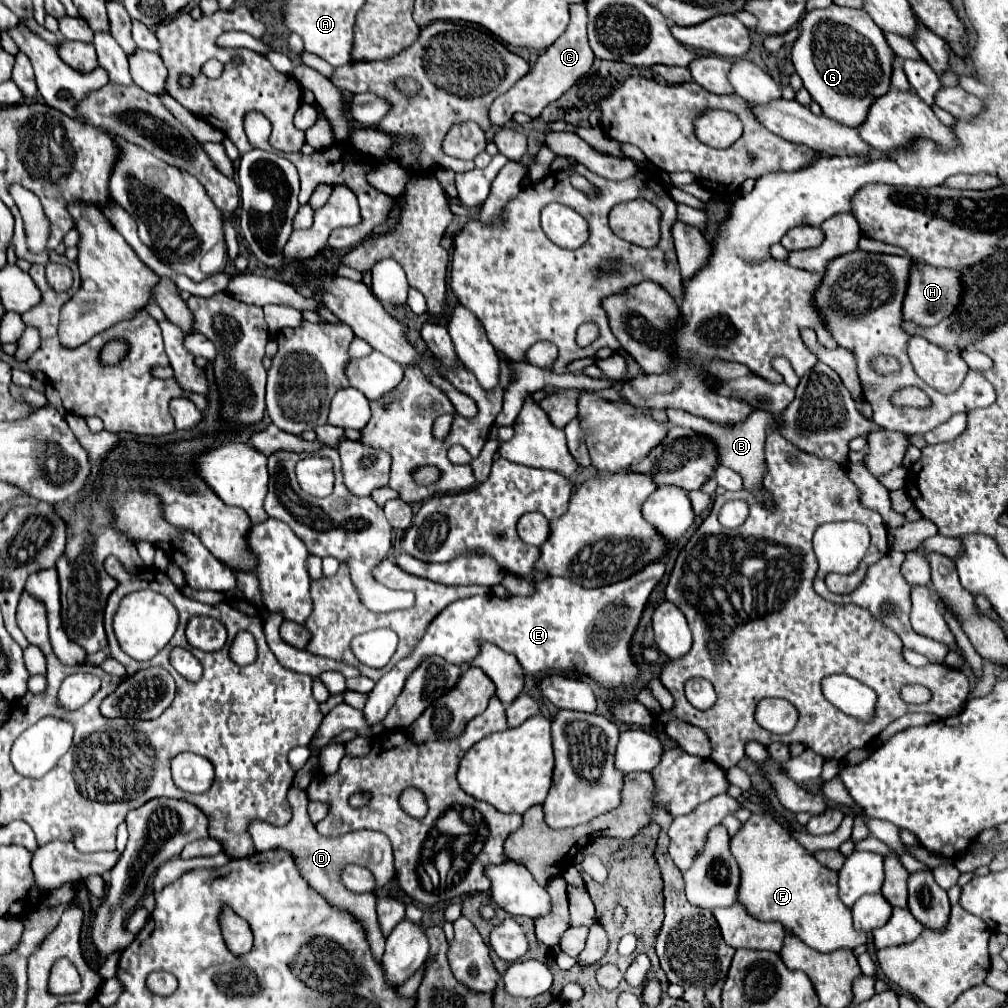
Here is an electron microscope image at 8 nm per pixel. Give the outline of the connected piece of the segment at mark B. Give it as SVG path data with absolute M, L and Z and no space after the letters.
M666 409L668 421L672 425L680 425L680 427L688 427L696 433L704 433L708 437L712 437L712 441L716 441L716 445L720 445L720 465L734 469L742 481L744 481L744 489L750 491L754 495L754 499L766 507L766 509L774 509L774 501L772 495L764 489L762 485L762 477L766 471L766 461L764 461L764 441L766 441L766 427L772 423L774 415L770 413L762 413L762 411L754 411L750 417L746 417L742 423L736 425L720 425L714 421L708 421L704 417L696 417L692 413L686 413L682 409Z

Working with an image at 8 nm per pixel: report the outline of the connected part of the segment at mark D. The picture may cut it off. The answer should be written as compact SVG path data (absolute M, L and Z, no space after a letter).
M291 787L287 794L288 802L291 809L294 809L294 817L288 825L284 827L274 827L270 823L262 823L262 821L254 821L250 825L250 835L254 839L254 847L256 851L268 851L268 849L276 849L276 847L284 847L290 849L292 855L298 859L300 871L304 873L306 881L324 897L328 897L328 901L332 901L332 905L354 913L360 923L364 925L366 933L368 933L368 943L370 949L374 953L374 957L380 961L384 955L384 941L386 937L380 931L380 923L376 921L376 897L374 893L352 893L348 891L342 883L340 883L340 873L344 869L344 865L354 863L354 865L362 865L366 869L372 871L374 879L376 879L376 889L382 889L392 877L394 877L394 855L392 855L392 845L390 839L380 833L380 831L352 831L340 837L324 837L316 831L314 823L308 817L308 795L306 791Z

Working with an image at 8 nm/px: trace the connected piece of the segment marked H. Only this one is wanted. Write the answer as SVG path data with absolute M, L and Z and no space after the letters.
M918 263L912 271L912 281L904 299L904 321L910 321L918 327L934 327L944 317L948 317L948 313L952 313L956 299L960 299L960 279L956 277L954 269L938 269L926 263Z

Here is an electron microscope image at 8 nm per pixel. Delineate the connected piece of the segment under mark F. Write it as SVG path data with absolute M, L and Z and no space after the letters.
M752 815L740 831L732 837L732 855L740 865L740 903L754 913L754 917L772 919L784 925L786 931L798 935L808 947L818 951L834 951L834 949L854 949L866 943L866 931L858 931L852 927L852 911L838 897L838 873L820 865L810 851L806 851L778 821L770 815Z

